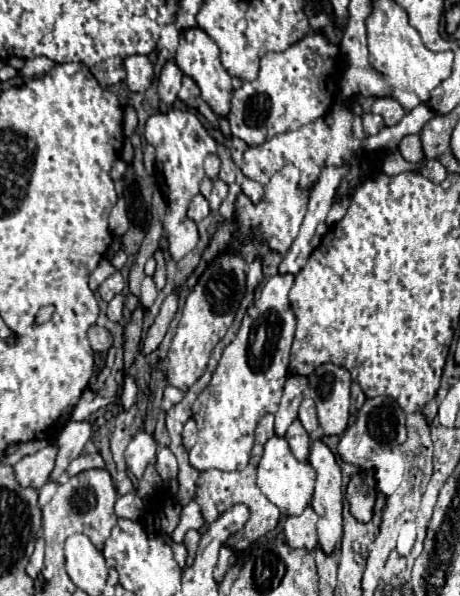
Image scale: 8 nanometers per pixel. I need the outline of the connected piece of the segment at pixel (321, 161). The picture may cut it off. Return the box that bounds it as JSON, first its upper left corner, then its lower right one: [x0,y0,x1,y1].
[241,119,331,189]

